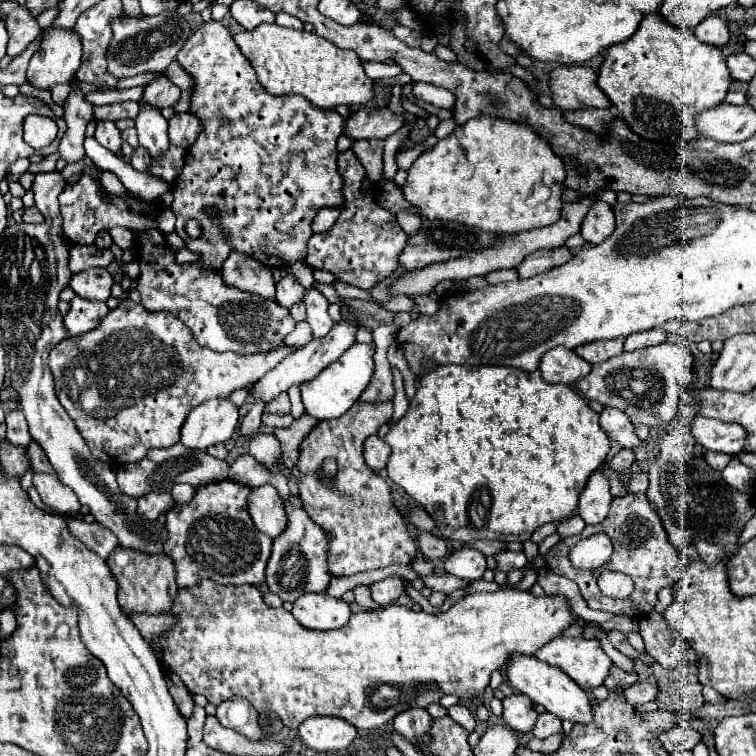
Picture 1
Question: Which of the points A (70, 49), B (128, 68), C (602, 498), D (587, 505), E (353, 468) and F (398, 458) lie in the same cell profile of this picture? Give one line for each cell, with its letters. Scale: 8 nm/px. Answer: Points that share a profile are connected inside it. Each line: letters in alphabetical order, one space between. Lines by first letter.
A
B
C D
E
F

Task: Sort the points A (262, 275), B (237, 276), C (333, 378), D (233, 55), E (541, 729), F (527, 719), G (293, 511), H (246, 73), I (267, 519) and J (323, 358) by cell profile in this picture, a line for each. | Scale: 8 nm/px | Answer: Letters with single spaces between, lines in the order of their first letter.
A B
C
D H
E
F
G
I
J

